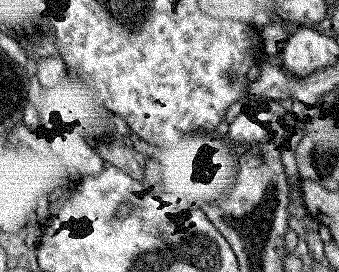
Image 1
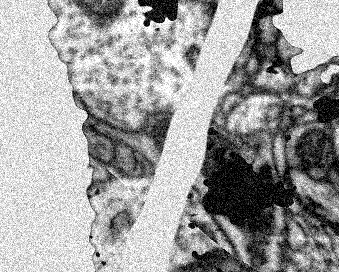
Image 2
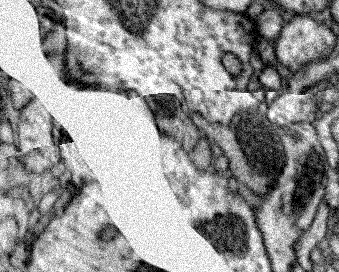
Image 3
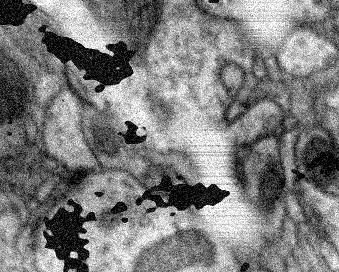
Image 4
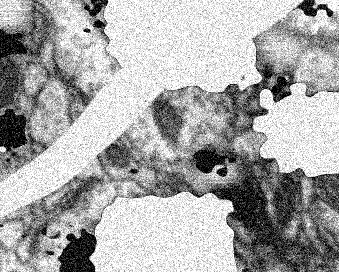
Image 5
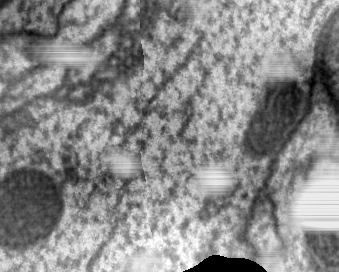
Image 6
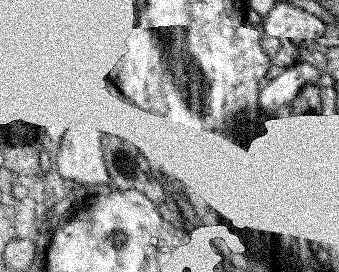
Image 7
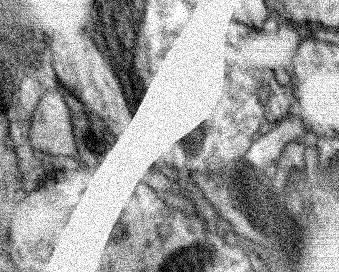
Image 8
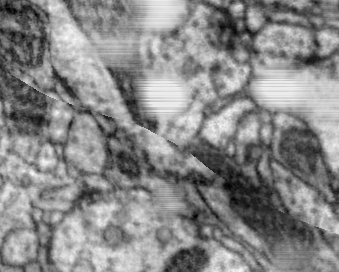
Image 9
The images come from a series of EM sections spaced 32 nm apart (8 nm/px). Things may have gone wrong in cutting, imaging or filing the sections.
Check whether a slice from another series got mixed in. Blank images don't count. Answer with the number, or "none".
6

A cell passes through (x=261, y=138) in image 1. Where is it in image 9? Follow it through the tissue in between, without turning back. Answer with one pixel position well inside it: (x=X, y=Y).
(x=221, y=127)

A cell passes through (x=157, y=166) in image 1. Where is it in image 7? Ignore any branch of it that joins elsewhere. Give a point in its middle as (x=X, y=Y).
(x=170, y=212)

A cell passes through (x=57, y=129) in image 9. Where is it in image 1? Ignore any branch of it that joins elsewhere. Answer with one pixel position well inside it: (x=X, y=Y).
(x=53, y=71)

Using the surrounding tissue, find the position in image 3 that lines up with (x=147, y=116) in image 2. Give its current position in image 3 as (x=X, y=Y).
(x=232, y=110)

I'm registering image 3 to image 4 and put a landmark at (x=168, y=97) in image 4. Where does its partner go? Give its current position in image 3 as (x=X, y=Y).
(x=180, y=76)

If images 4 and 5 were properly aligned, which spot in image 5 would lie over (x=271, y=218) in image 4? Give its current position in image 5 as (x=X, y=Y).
(x=286, y=235)

